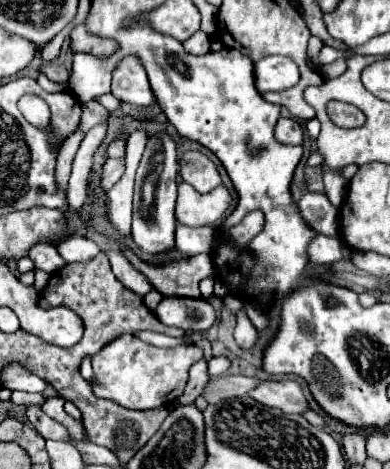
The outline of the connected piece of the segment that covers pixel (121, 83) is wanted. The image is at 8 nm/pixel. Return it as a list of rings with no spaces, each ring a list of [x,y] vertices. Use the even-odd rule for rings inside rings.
[[[124,57],[112,71],[112,95],[132,105],[152,105],[154,95],[138,57]]]

